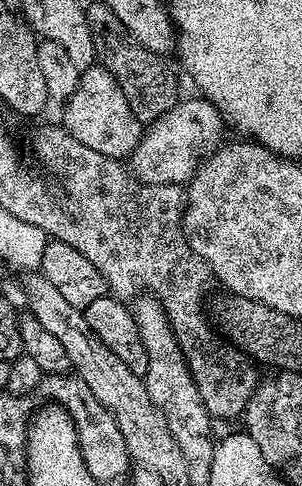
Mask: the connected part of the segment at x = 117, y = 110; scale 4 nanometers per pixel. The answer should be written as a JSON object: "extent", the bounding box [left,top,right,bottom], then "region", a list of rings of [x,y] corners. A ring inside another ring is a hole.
{"extent":[63,64,142,160],"region":[[[93,64],[81,73],[78,88],[63,103],[64,129],[86,144],[86,148],[94,148],[94,152],[102,152],[102,156],[110,156],[117,160],[127,159],[140,143],[142,123],[130,112],[130,104],[126,104],[126,96],[122,96],[122,88],[118,88],[118,80],[110,76],[110,72],[102,65]]]}

